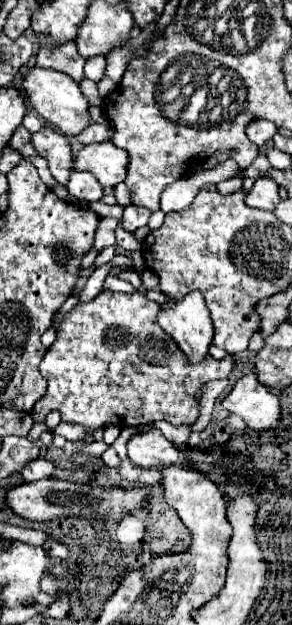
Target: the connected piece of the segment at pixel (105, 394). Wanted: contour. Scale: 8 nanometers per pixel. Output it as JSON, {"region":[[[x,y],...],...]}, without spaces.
{"region":[[[100,292],[94,300],[86,302],[86,304],[78,304],[58,326],[56,326],[56,342],[48,348],[46,356],[42,358],[40,362],[40,374],[48,380],[48,390],[44,394],[44,398],[40,398],[40,402],[36,402],[34,406],[34,420],[36,422],[44,422],[46,420],[46,414],[50,410],[58,410],[62,414],[62,420],[64,422],[74,422],[74,424],[80,424],[86,428],[88,434],[94,434],[98,428],[102,426],[118,426],[118,428],[124,428],[124,426],[146,426],[146,424],[154,424],[156,420],[168,420],[170,424],[174,426],[182,426],[182,424],[194,424],[196,418],[198,418],[198,408],[196,408],[196,400],[194,400],[194,392],[208,380],[216,380],[216,378],[226,378],[234,366],[234,356],[226,356],[222,360],[218,358],[204,358],[204,362],[188,362],[184,358],[184,354],[180,354],[180,348],[176,346],[176,342],[172,342],[172,338],[168,334],[164,334],[164,330],[160,330],[158,322],[156,322],[156,314],[158,314],[158,308],[160,304],[158,302],[152,302],[148,300],[144,294],[140,292],[132,292],[132,294],[122,294],[122,292]]]}

